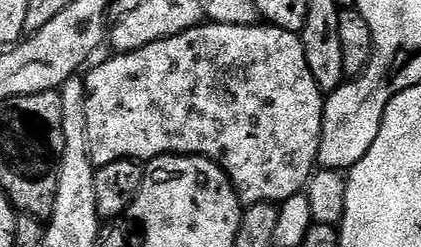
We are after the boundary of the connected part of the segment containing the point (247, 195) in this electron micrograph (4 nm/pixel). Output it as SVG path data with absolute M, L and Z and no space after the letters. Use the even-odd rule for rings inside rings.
M204 23L185 31L181 35L173 35L169 39L161 39L149 43L149 47L141 47L137 51L115 53L108 61L103 61L91 74L86 74L87 102L85 103L85 127L89 131L89 151L91 162L96 167L114 161L137 161L146 163L154 157L168 155L186 155L189 157L207 157L217 161L233 183L235 193L244 206L256 205L262 201L282 203L290 197L304 192L311 174L316 172L319 160L319 144L323 130L323 103L325 95L317 87L313 73L309 71L309 63L305 63L305 47L300 34L278 29L275 25L260 23L249 27L236 25L216 25Z

